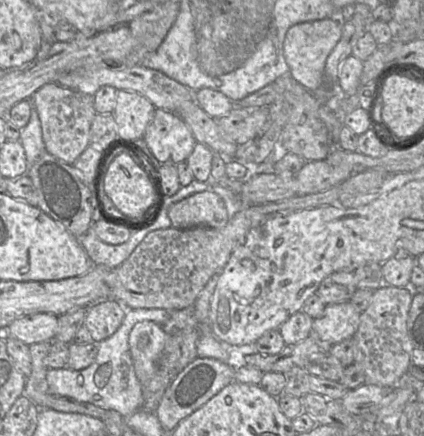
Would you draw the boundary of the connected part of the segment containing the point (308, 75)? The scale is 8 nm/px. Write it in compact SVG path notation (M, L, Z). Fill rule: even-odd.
M335 18L302 22L290 27L284 40L284 56L289 75L309 91L316 91L325 84L325 64L342 35L342 24Z

